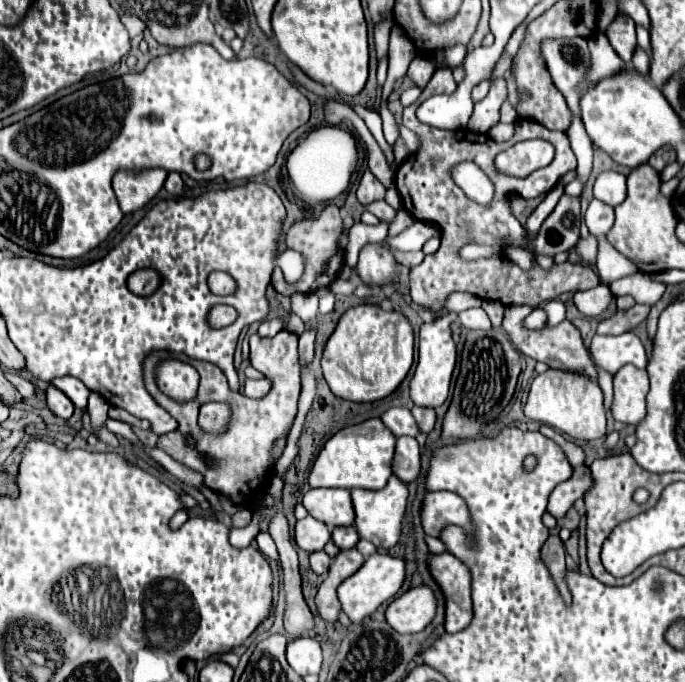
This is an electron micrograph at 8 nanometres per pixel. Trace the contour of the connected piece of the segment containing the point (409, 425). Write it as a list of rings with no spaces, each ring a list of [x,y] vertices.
[[[390,408],[382,414],[382,422],[386,428],[396,436],[418,436],[420,428],[416,426],[416,420],[412,418],[412,412],[408,408]]]

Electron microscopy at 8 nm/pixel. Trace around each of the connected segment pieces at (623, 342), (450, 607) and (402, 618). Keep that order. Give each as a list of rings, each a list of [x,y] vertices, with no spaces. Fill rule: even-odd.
[[[632,332],[620,336],[594,336],[590,344],[590,356],[598,368],[614,376],[622,366],[634,364],[646,368],[646,352],[640,338]]]
[[[444,552],[430,556],[430,572],[446,596],[446,632],[464,630],[474,616],[472,610],[472,574],[456,556]]]
[[[426,584],[410,588],[398,596],[386,610],[388,624],[400,634],[422,632],[436,616],[436,596],[434,590]]]

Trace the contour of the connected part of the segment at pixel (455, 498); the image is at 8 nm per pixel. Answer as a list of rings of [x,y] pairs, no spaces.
[[[446,490],[426,494],[422,506],[422,526],[428,536],[440,538],[446,526],[468,526],[468,522],[470,514],[464,498]]]

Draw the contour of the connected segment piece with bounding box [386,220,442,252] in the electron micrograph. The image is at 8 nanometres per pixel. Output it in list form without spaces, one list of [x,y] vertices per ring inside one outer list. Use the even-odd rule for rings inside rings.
[[[416,220],[410,228],[406,228],[404,232],[400,232],[396,238],[386,238],[386,242],[396,248],[396,250],[422,250],[424,242],[430,238],[440,238],[440,228],[432,222],[420,222]]]

